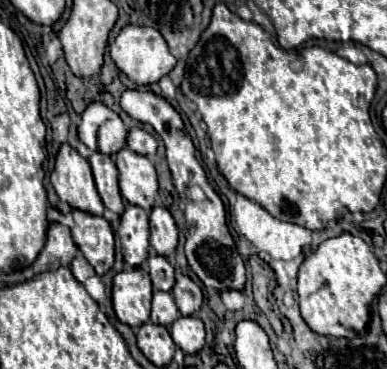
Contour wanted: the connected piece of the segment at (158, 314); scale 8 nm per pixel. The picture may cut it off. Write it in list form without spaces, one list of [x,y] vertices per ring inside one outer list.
[[[154,291],[154,297],[152,297],[152,323],[164,323],[164,325],[170,325],[172,321],[176,321],[180,317],[180,311],[174,303],[174,297],[168,293],[168,291]]]

